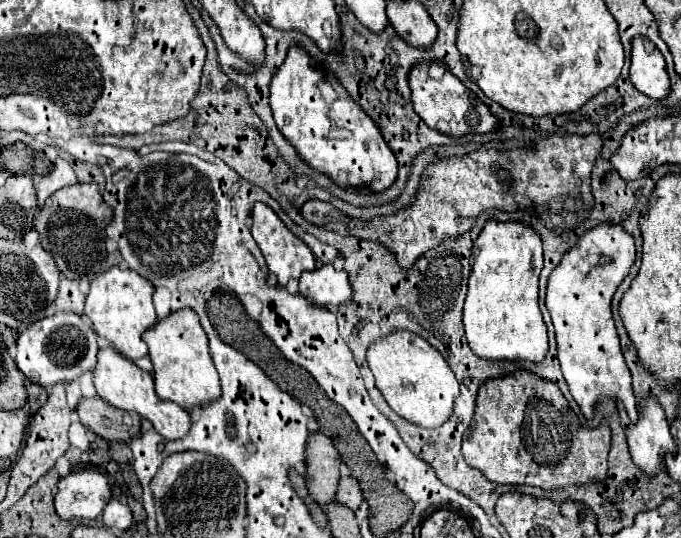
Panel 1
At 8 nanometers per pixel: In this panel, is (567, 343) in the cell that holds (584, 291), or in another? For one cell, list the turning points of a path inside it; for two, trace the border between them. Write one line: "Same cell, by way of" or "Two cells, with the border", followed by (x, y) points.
Same cell, by way of (570, 329)

